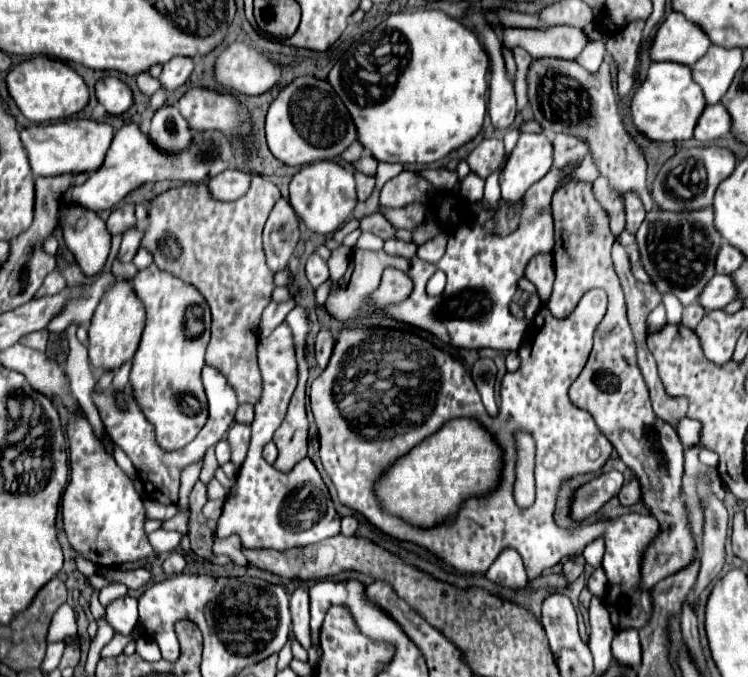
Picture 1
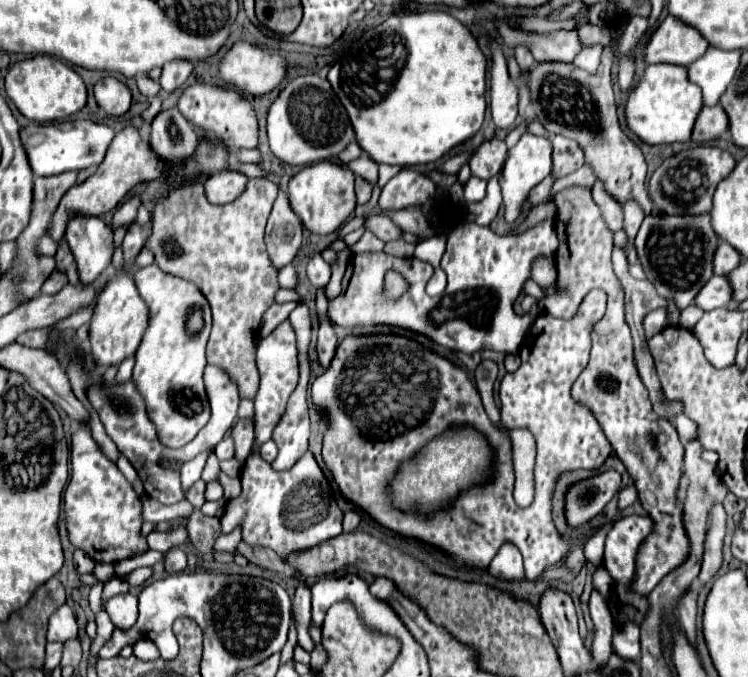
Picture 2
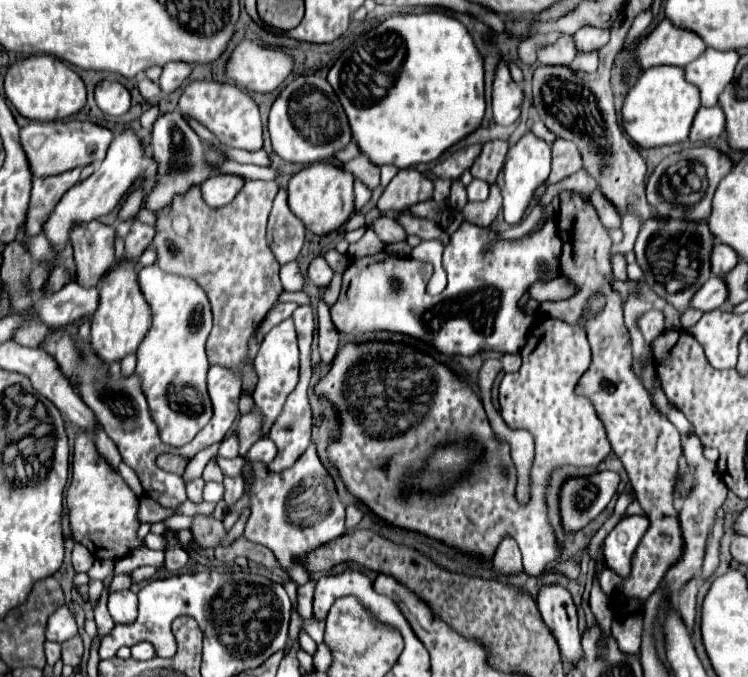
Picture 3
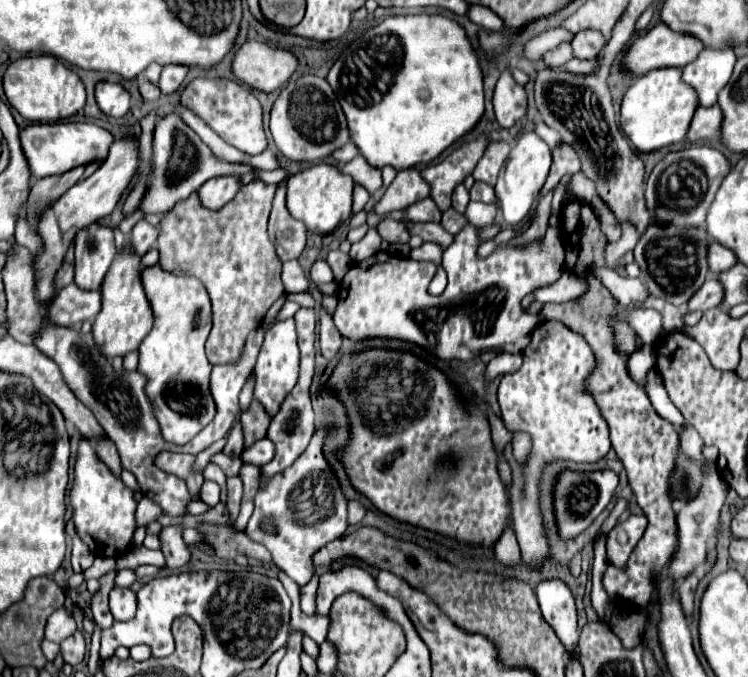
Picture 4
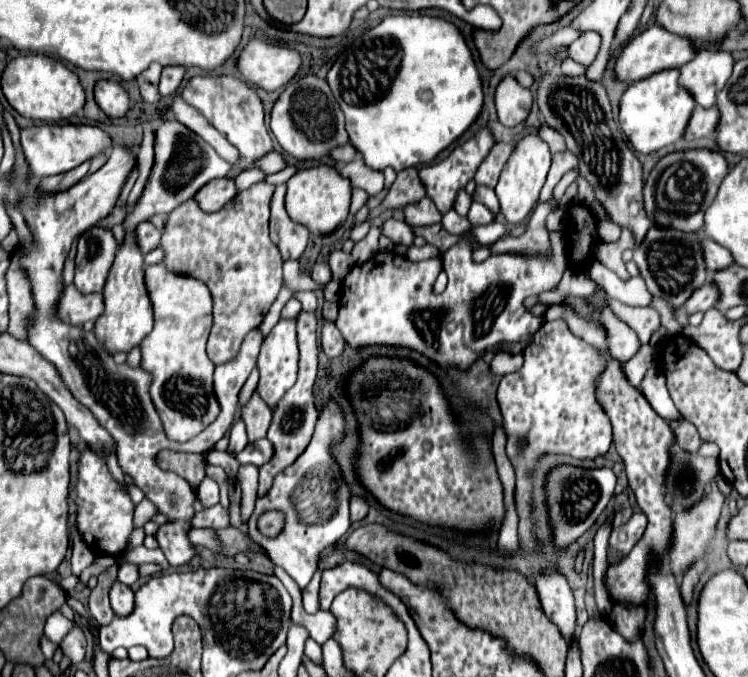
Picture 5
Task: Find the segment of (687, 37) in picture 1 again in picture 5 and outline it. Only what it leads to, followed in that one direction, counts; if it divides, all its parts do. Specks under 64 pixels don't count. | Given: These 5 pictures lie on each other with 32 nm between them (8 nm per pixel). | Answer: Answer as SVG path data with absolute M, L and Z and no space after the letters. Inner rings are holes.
M650 26L644 32L630 38L622 46L622 50L614 62L614 78L620 82L626 82L626 84L632 84L632 82L644 80L656 72L662 72L668 68L680 68L682 64L692 60L692 56L696 56L696 50L688 38L672 36L670 32L664 32L664 28L660 28L660 26Z

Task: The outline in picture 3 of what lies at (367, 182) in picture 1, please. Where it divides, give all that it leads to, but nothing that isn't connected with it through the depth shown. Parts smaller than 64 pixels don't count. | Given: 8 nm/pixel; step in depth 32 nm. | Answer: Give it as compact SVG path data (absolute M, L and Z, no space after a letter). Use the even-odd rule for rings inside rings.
M354 182L354 208L356 212L370 200L370 190L362 182Z

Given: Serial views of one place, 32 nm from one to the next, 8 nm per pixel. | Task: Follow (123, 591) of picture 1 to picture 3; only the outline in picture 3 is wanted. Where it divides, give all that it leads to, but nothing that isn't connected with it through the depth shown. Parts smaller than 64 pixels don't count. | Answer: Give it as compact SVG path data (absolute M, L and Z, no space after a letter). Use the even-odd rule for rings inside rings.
M116 574L112 580L112 586L110 586L110 592L128 590L130 586L132 586L132 574Z

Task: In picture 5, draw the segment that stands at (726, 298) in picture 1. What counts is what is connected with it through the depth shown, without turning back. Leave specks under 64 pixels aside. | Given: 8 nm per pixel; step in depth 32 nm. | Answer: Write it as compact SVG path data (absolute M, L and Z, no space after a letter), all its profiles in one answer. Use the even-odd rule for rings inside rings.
M704 284L702 288L698 288L684 304L686 314L694 314L694 312L706 312L708 308L712 308L718 300L718 292L714 284Z

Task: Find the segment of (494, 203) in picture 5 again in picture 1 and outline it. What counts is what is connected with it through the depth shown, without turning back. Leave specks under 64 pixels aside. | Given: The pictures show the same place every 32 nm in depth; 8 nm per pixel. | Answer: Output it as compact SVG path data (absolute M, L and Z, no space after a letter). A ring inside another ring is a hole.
M470 174L460 182L462 186L462 198L468 202L478 202L484 196L484 180L476 174Z

